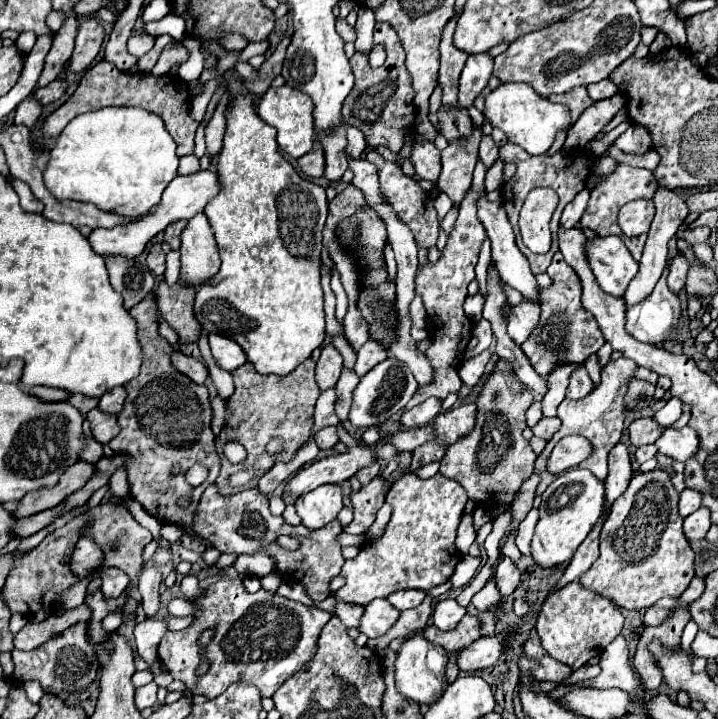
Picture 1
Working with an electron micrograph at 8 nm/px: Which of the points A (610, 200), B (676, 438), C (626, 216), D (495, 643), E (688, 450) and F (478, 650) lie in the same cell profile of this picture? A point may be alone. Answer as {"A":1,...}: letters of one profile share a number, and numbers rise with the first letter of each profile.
{"A":1,"B":2,"C":3,"D":4,"E":2,"F":4}

